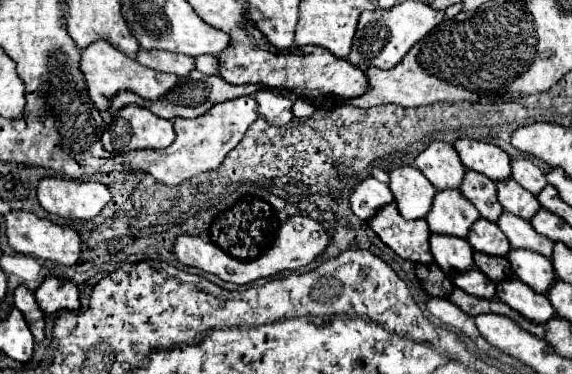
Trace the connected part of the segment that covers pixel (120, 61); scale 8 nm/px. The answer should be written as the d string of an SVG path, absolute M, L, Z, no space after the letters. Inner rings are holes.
M97 41L97 43L81 49L81 57L83 57L81 71L85 73L85 79L87 79L87 91L95 103L95 107L103 113L109 111L111 99L115 99L115 95L121 91L133 91L147 101L155 101L155 99L163 99L163 95L167 95L167 91L171 91L171 87L175 87L175 83L179 83L177 75L159 73L149 67L143 67L135 59L117 51L107 41Z

